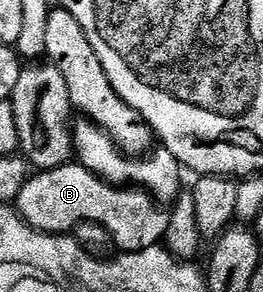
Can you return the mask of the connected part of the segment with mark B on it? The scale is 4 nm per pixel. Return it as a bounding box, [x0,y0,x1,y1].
[17,162,171,254]

